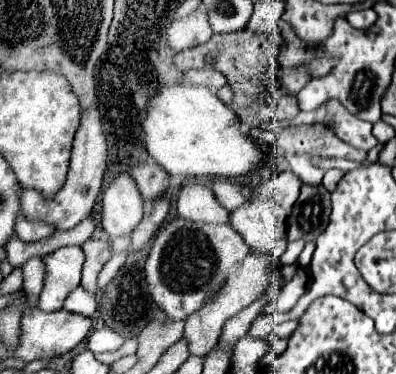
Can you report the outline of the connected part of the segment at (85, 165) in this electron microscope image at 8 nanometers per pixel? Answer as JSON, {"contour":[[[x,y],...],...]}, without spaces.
{"contour":[[[96,106],[82,110],[80,114],[80,128],[76,132],[74,138],[74,146],[72,146],[72,156],[70,156],[70,170],[68,170],[68,178],[66,184],[62,186],[62,190],[52,196],[46,198],[42,192],[38,190],[28,190],[24,188],[20,192],[20,200],[22,200],[22,214],[32,220],[32,222],[44,222],[54,226],[56,230],[72,230],[74,226],[78,226],[84,218],[90,216],[92,206],[98,198],[100,186],[102,186],[102,178],[106,172],[106,136],[102,132],[102,124],[100,124],[100,114],[96,110]]]}

